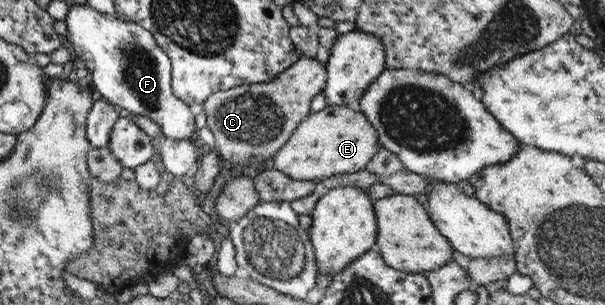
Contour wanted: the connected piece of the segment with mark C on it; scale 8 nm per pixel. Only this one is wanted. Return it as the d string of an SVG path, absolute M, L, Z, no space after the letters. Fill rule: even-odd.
M302 57L283 71L269 83L237 85L225 91L215 91L201 103L201 110L205 114L205 124L215 138L213 149L219 152L223 160L232 164L250 165L270 161L273 154L286 142L296 129L297 123L303 121L309 113L311 98L322 91L326 80L325 64L319 63L314 57Z

